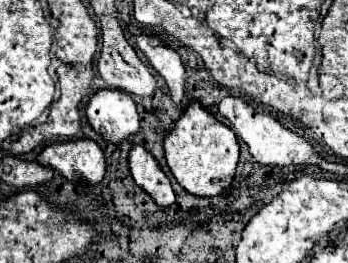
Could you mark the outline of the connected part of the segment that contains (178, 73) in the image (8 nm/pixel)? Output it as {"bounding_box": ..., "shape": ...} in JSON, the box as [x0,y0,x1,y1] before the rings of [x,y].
{"bounding_box":[136,34,186,104],"shape":[[[146,34],[138,36],[136,44],[144,52],[152,68],[166,80],[174,104],[182,104],[182,100],[186,98],[186,68],[180,60],[180,54],[168,48],[166,44],[154,46],[152,36]]]}

